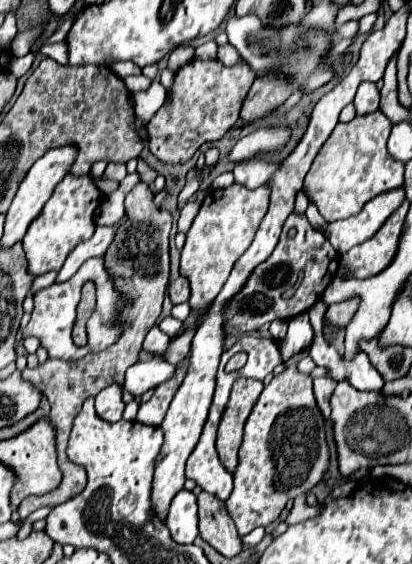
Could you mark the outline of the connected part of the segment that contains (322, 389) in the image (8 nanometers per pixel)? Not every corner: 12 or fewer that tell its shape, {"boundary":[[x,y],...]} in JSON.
{"boundary":[[315,379],[315,399],[325,419],[329,419],[329,397],[337,381]]}

